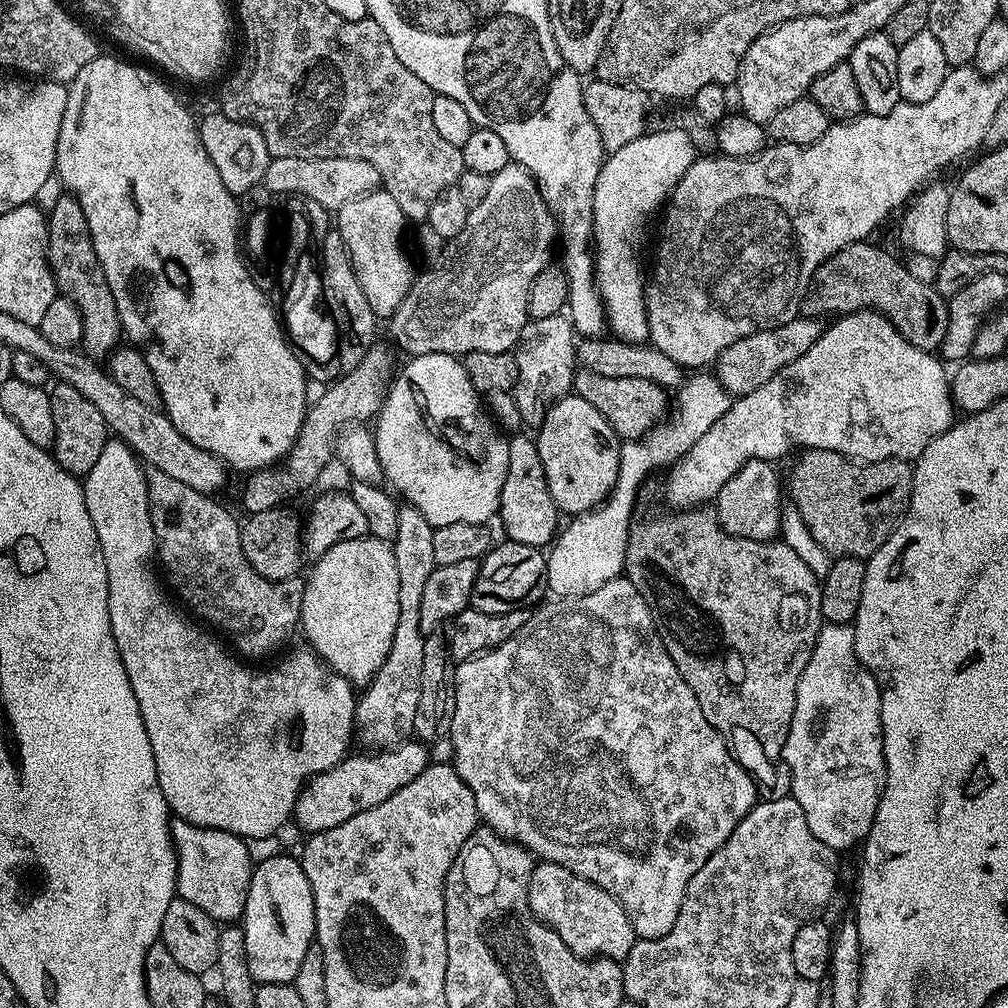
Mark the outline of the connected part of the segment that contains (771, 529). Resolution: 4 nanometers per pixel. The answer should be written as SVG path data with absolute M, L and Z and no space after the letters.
M751 460L722 486L716 495L714 507L720 525L732 536L741 536L751 540L775 540L780 536L780 517L782 503L782 476L775 472L773 465L767 460Z

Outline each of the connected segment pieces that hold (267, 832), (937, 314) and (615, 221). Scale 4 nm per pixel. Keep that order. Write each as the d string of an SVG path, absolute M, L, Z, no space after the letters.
M109 438L106 446L102 446L102 455L94 462L94 470L83 477L86 510L90 510L90 522L94 522L94 530L98 530L98 542L102 546L102 558L106 558L106 578L108 579L108 601L110 602L110 630L114 630L114 642L118 642L118 654L122 654L122 666L126 666L126 674L130 678L130 686L134 686L134 698L138 698L138 710L142 710L142 722L146 722L146 734L150 737L150 750L154 750L154 762L158 770L158 786L162 786L162 794L166 798L171 815L178 820L185 820L194 826L226 830L235 836L242 836L249 842L264 840L272 836L284 823L293 819L296 810L296 799L306 781L339 764L349 755L351 744L354 744L356 726L356 706L358 703L354 685L337 672L333 672L311 648L301 646L292 652L277 668L269 672L255 672L247 668L223 643L219 644L212 636L199 632L184 616L176 613L177 605L164 597L160 589L161 577L158 575L158 557L156 555L156 539L154 526L150 522L150 506L148 505L148 478L142 461L132 447L119 438Z
M872 242L851 244L838 254L826 258L814 270L804 299L801 313L813 318L836 318L849 312L871 310L881 312L887 320L914 346L935 353L946 336L948 302L935 287L910 275L907 263L895 260L884 248L875 248Z
M669 126L661 132L645 131L644 135L626 142L622 150L607 153L602 170L594 186L594 222L592 223L592 242L596 261L596 289L600 301L604 304L604 319L611 335L625 344L643 344L648 340L648 315L646 314L646 268L640 265L640 256L636 253L636 240L644 236L644 227L652 220L652 215L665 207L672 195L674 186L690 170L697 160L696 147L690 142L690 134L681 128Z

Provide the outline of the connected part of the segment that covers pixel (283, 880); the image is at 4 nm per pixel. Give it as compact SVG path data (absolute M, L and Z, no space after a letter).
M268 856L252 869L250 890L246 894L246 906L242 917L242 927L246 938L246 954L250 962L250 974L257 984L266 982L293 983L298 974L298 966L302 966L302 958L306 958L306 950L314 942L316 935L316 911L314 910L314 894L310 890L310 882L304 873L299 859L293 856Z

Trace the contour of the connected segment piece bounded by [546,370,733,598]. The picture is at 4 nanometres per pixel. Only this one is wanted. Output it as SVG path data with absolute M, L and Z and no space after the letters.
M697 371L689 375L675 393L674 407L666 422L656 424L639 440L625 440L621 443L618 478L608 499L589 512L571 517L567 521L569 524L559 529L554 543L547 549L548 592L556 595L553 597L585 596L598 590L598 586L606 586L606 582L624 572L628 529L634 522L632 511L636 508L636 491L640 483L647 478L651 468L663 469L684 456L686 450L690 450L690 446L702 438L702 434L706 434L706 430L710 430L710 426L714 426L714 422L718 422L726 410L730 410L732 401L733 397L717 382L711 371Z

